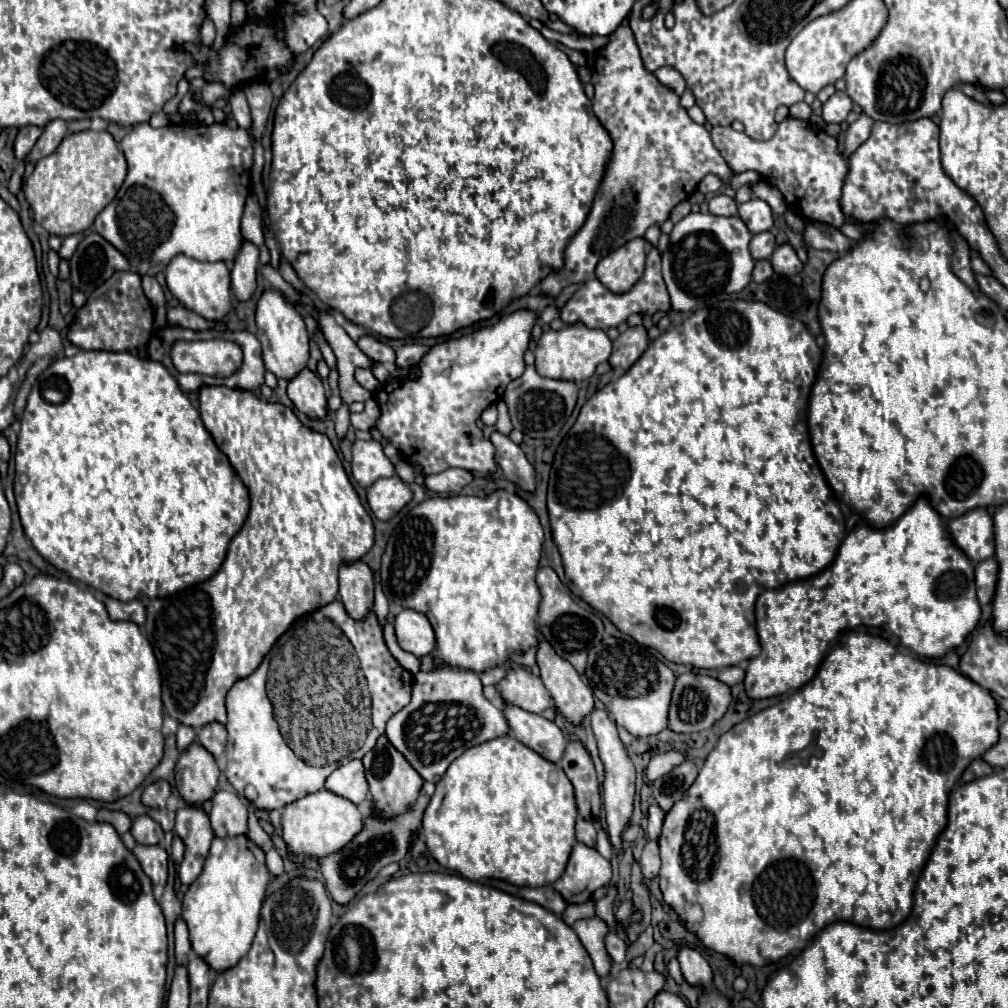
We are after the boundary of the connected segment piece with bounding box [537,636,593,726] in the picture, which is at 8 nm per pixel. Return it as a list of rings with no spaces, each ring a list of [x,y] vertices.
[[[539,636],[537,664],[541,668],[541,680],[549,690],[557,712],[567,722],[583,726],[583,718],[593,710],[593,694],[589,686],[583,684],[581,676],[569,662],[557,656],[543,636]]]

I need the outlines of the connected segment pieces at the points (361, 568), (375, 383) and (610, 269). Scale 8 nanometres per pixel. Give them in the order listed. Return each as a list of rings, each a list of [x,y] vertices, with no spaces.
[[[363,562],[339,566],[339,598],[353,618],[365,618],[373,606],[373,572]]]
[[[355,368],[355,380],[369,392],[375,392],[379,388],[379,380],[367,368]]]
[[[635,238],[635,240],[627,242],[625,246],[617,248],[621,252],[615,250],[609,256],[605,256],[595,268],[597,280],[609,292],[615,292],[615,294],[629,292],[643,274],[645,256],[647,256],[645,246],[647,246],[647,242],[643,238]]]

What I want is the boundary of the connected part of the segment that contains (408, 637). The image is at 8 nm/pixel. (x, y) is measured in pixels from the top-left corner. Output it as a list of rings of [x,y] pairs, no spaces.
[[[401,610],[395,618],[395,634],[403,650],[415,656],[427,656],[435,648],[435,632],[425,614]]]

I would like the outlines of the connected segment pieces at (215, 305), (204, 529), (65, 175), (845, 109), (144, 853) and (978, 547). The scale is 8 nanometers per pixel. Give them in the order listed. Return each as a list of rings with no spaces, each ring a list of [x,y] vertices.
[[[185,254],[175,256],[167,268],[165,278],[171,294],[189,310],[197,312],[205,320],[221,320],[231,310],[231,272],[227,262],[199,262]]]
[[[79,350],[75,356],[57,358],[45,368],[33,384],[27,406],[21,418],[21,430],[15,450],[15,500],[21,516],[23,530],[27,526],[27,538],[37,552],[49,560],[55,568],[67,572],[73,580],[83,582],[95,590],[105,592],[117,600],[145,600],[163,598],[175,594],[191,584],[199,584],[211,578],[225,560],[231,538],[241,530],[249,514],[249,492],[243,480],[233,470],[229,458],[217,448],[213,436],[207,432],[199,412],[191,406],[187,394],[179,388],[169,370],[155,360],[143,360],[129,352],[105,352],[105,350]]]
[[[83,130],[83,132],[73,132],[63,138],[59,148],[51,154],[45,156],[35,164],[33,174],[27,178],[25,186],[25,196],[27,202],[33,210],[33,218],[37,224],[41,224],[49,234],[55,236],[69,236],[69,234],[79,234],[85,232],[87,228],[93,226],[95,216],[115,198],[119,186],[123,184],[127,174],[127,162],[123,152],[117,148],[113,136],[109,132],[93,132],[93,130]]]
[[[835,92],[825,104],[823,104],[823,120],[825,122],[843,122],[853,108],[851,98],[845,92]]]
[[[135,844],[133,854],[139,860],[143,872],[153,880],[153,884],[165,884],[165,880],[167,880],[167,852],[159,844],[153,844],[153,846]]]
[[[973,508],[959,518],[949,520],[953,542],[973,560],[981,562],[995,554],[993,518],[985,508]]]

